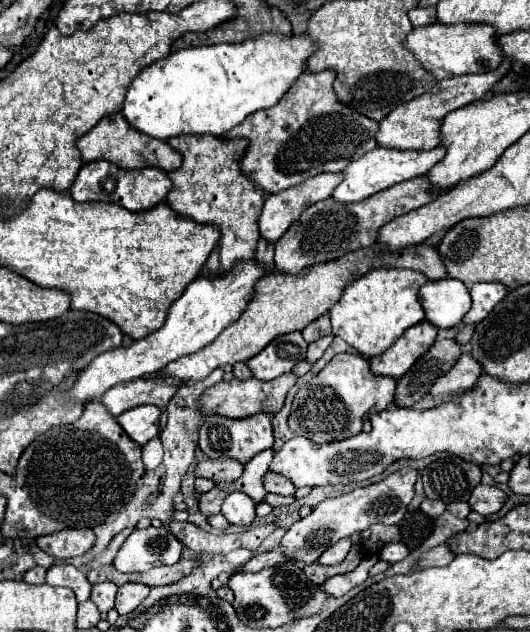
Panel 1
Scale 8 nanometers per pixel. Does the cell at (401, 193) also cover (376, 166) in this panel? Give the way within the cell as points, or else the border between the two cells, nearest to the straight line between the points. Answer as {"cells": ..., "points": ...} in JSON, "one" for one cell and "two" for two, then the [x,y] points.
{"cells":"two","points":[[332,197],[334,200],[343,203],[361,202],[400,182],[427,175]]}

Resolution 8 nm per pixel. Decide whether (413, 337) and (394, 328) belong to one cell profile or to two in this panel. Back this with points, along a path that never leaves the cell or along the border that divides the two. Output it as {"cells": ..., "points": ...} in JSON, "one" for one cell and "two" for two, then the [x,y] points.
{"cells":"two","points":[[369,359],[386,352],[408,328],[419,324],[425,319]]}

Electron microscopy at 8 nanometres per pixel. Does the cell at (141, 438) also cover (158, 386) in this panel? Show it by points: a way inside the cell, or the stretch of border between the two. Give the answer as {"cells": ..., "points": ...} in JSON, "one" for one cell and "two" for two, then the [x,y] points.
{"cells":"two","points":[[116,417],[126,412],[126,410],[134,409],[136,406],[151,404],[160,407]]}

